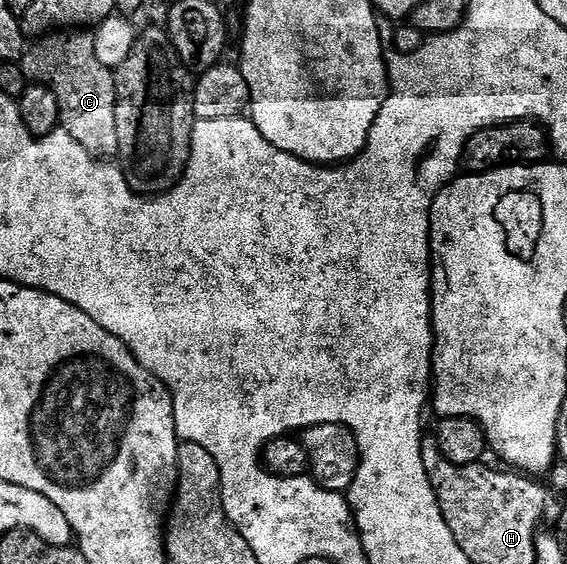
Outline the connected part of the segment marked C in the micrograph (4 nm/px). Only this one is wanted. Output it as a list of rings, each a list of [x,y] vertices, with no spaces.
[[[84,28],[53,32],[33,41],[22,59],[24,75],[33,83],[48,86],[58,96],[60,126],[97,160],[119,155],[116,119],[116,76],[113,67],[98,60],[94,52],[95,33]]]

